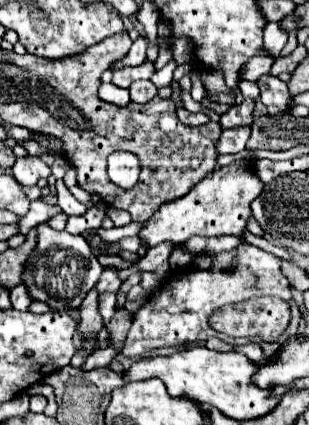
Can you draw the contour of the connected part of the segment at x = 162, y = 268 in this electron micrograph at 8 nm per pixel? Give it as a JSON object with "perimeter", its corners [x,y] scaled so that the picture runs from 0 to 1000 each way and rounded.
{"perimeter":[[[528,569],[502,581],[482,584],[472,600],[424,621],[414,631],[385,638],[385,654],[405,664],[417,649],[437,640],[495,640],[518,652],[540,652],[553,642],[547,626],[547,605],[563,574],[557,569]]]}

